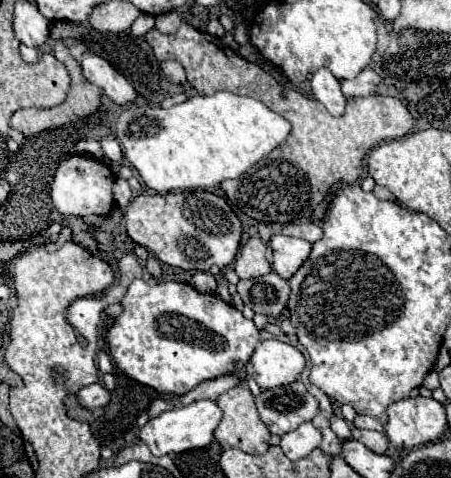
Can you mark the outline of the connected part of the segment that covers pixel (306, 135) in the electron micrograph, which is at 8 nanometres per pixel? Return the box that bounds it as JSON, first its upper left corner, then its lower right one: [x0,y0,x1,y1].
[146,23,414,225]

